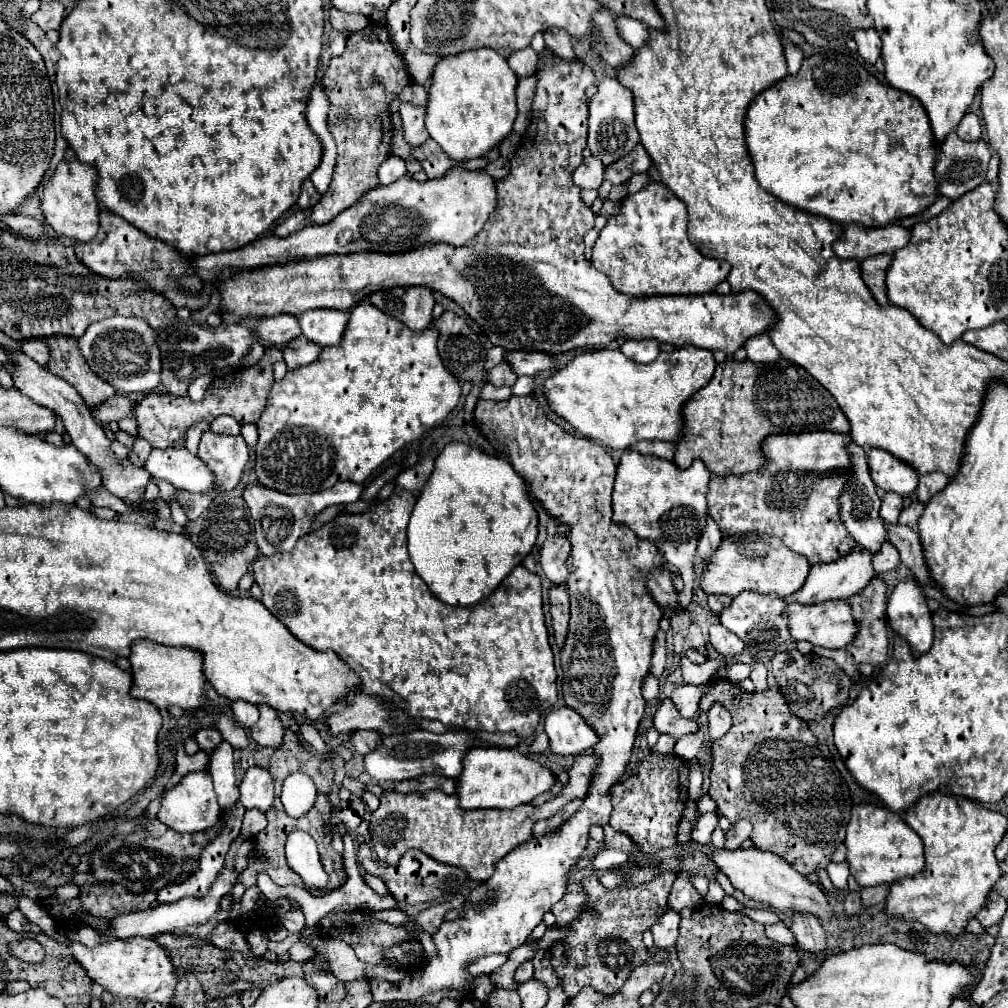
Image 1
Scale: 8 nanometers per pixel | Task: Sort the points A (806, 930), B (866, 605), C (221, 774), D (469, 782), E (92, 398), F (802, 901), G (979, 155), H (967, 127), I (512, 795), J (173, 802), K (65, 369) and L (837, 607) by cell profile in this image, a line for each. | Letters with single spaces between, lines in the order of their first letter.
A
B
C
D I
E K
F
G
H
J
L

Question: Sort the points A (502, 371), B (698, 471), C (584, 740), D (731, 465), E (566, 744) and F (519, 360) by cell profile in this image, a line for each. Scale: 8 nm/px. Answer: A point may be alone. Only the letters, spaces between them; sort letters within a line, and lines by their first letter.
A
B
C E
D
F

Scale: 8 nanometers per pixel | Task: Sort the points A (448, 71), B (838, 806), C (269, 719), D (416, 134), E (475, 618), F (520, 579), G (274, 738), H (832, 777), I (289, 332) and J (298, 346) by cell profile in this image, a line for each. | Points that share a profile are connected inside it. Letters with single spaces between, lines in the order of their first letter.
A
B H
C G
D
E F
I
J

